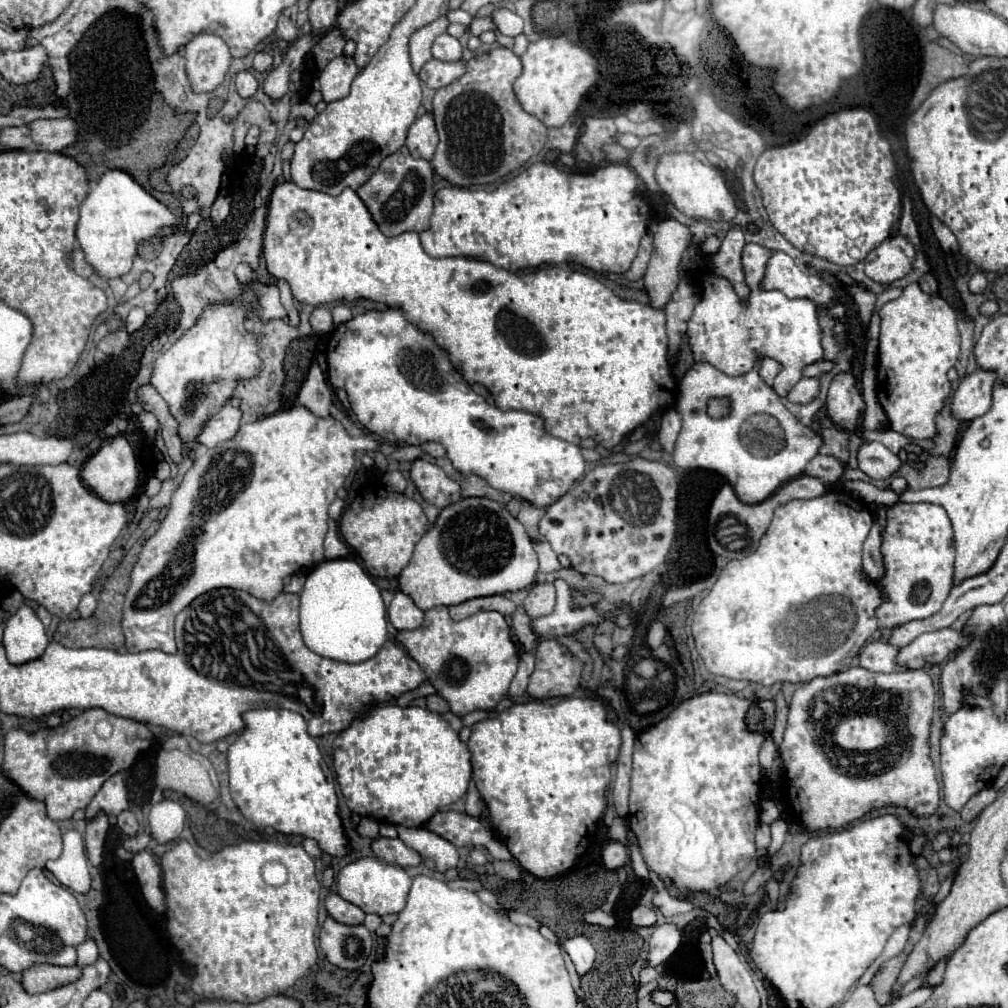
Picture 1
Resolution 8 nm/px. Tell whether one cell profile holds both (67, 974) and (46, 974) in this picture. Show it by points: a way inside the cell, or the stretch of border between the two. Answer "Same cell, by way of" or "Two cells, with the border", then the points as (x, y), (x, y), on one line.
Same cell, by way of (56, 974)

